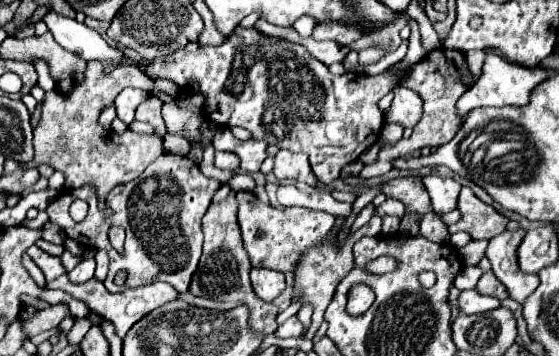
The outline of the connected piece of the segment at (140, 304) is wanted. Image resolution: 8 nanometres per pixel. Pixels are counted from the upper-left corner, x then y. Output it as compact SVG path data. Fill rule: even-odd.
M67 274L55 278L53 282L47 282L47 286L71 294L73 298L85 302L85 306L87 306L91 312L99 314L99 316L105 318L105 320L111 320L113 326L115 326L117 336L121 336L121 338L123 338L123 336L127 334L127 330L129 330L137 320L141 320L145 314L149 314L151 310L155 310L159 304L165 304L165 302L175 300L175 298L179 296L175 288L171 288L169 284L163 284L163 282L155 282L155 284L149 284L149 286L139 286L139 288L133 288L133 290L125 290L125 292L115 292L115 294L113 294L113 292L109 292L109 290L103 286L103 282L99 282L99 280L95 280L95 278L87 280L85 284L73 284L73 282L67 278Z

